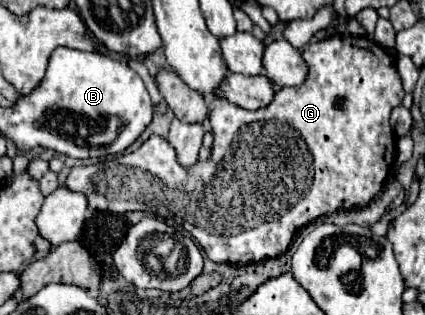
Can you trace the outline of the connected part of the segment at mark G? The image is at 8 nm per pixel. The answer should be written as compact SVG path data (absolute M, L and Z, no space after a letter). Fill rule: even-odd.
M335 34L307 44L301 56L309 66L305 82L297 88L281 88L265 108L245 110L221 98L209 100L209 122L213 126L215 142L207 164L199 162L197 168L185 172L185 168L177 164L171 144L153 134L129 154L119 154L107 162L71 168L65 186L85 194L89 208L93 210L115 214L141 210L153 212L161 218L173 218L193 238L197 238L213 262L245 266L283 254L295 232L305 224L341 208L363 208L379 194L397 154L389 114L391 108L401 104L405 94L393 54L373 40Z

